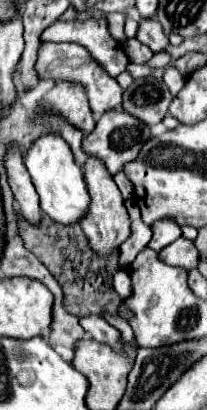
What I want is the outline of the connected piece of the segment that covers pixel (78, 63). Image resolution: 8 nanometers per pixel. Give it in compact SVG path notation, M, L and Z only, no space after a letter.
M44 42L40 46L40 56L38 56L38 62L36 62L36 70L38 70L40 78L44 78L44 80L46 78L52 78L52 80L72 80L72 82L84 84L84 88L88 92L90 108L96 114L104 114L108 110L120 108L120 104L122 104L124 90L120 88L116 78L108 76L92 60L92 56L88 56L88 52L84 52L84 48L80 48L78 44L52 44L52 42Z

